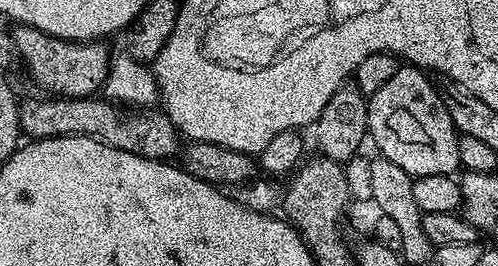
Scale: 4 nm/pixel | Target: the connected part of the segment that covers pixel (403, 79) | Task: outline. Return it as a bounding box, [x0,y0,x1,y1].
[366,64,459,178]

